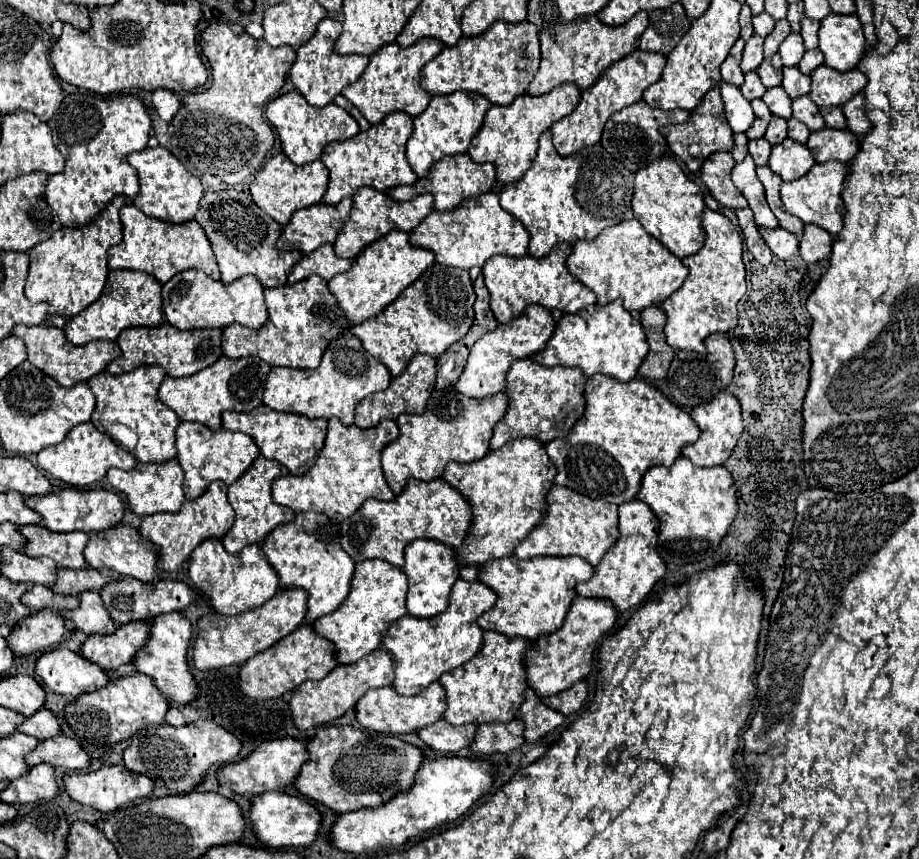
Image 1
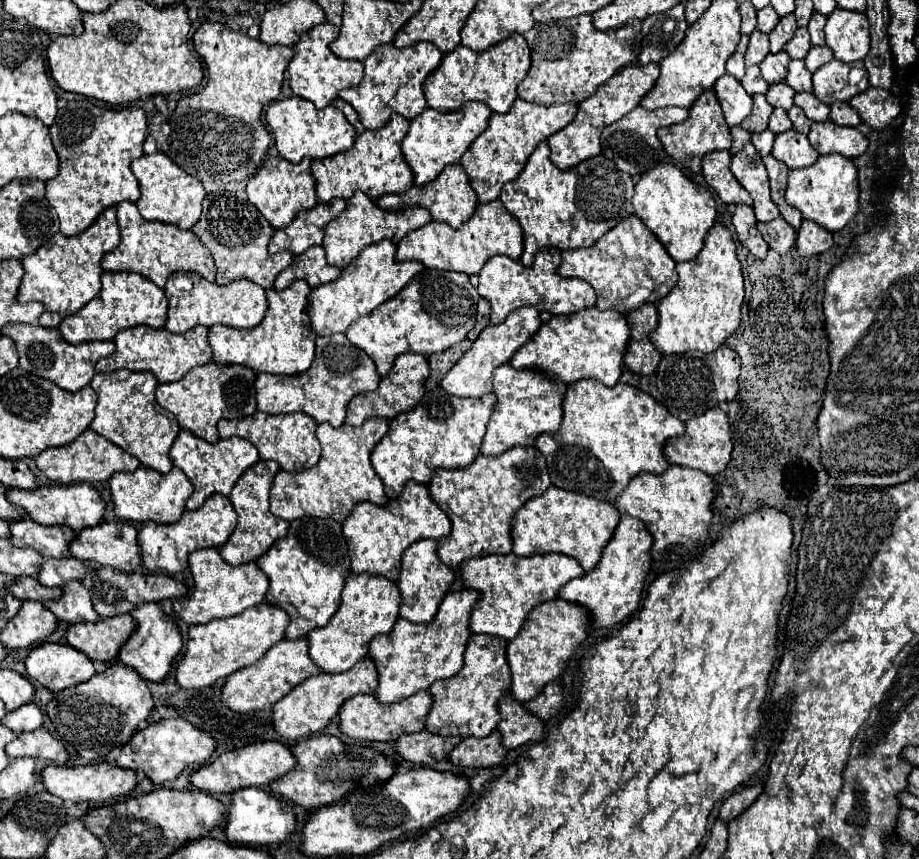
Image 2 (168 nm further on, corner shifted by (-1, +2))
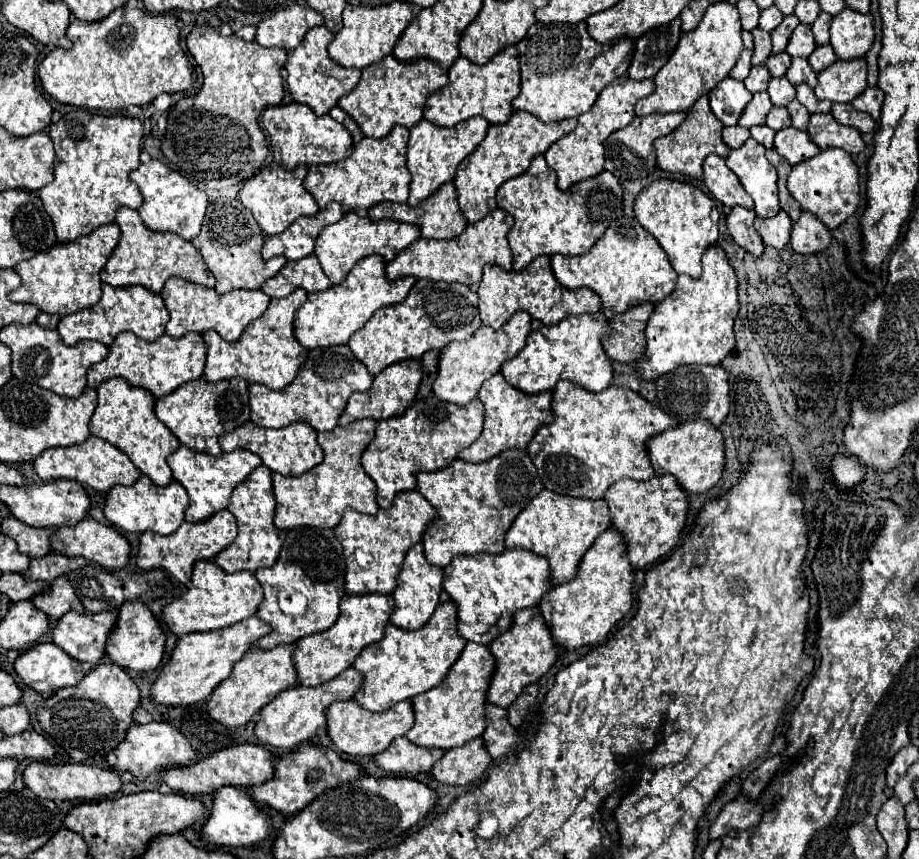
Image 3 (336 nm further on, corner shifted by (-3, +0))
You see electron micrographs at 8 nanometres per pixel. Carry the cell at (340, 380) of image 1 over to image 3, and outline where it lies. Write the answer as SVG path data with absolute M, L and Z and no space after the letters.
M329 346L309 350L303 368L297 378L283 390L269 390L263 384L249 386L251 422L263 428L283 428L291 422L305 422L317 432L329 432L337 426L337 420L345 408L351 392L367 392L373 376L349 350L349 346Z

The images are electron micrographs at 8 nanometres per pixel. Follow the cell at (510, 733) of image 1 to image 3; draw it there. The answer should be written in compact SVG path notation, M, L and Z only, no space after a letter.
M475 738L459 748L451 748L437 760L431 768L433 780L441 784L459 784L465 786L483 776L487 766L491 764L491 756L487 754L483 740Z

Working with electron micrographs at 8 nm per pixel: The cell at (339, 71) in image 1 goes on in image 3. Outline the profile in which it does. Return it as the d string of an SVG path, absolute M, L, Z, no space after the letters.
M317 26L317 28L311 28L303 42L287 52L287 62L285 62L285 70L287 70L287 86L289 86L289 92L293 96L295 102L299 104L305 104L305 106L311 106L315 114L323 116L327 114L333 106L337 106L337 100L345 94L349 94L359 78L361 78L361 70L359 68L343 68L339 66L337 62L333 62L327 54L327 46L329 42L333 40L333 34L325 28L325 26Z

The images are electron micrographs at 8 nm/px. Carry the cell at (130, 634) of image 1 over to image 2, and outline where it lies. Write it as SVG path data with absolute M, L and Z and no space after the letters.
M123 614L117 618L99 618L97 622L81 622L73 624L67 630L69 646L83 652L87 658L111 662L119 654L119 646L123 646L135 630L135 622L131 614Z

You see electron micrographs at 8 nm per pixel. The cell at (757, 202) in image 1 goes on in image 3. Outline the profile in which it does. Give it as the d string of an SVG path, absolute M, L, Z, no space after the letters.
M749 138L741 148L731 150L727 166L755 200L757 216L771 218L779 212L777 172L765 158L765 148L759 142Z

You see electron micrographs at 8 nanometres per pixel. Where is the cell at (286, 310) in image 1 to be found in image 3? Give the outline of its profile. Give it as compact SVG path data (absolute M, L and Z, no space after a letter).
M303 288L291 292L287 298L273 298L267 312L253 320L239 342L221 340L215 330L203 334L207 346L207 364L205 364L205 378L209 382L217 382L223 378L243 378L249 384L265 384L271 390L281 390L293 382L297 370L303 366L307 358L307 350L293 336L293 318L299 306L307 300L307 292Z

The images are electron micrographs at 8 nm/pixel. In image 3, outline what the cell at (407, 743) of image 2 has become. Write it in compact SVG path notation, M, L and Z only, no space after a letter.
M399 736L391 742L391 746L385 752L373 756L373 760L385 772L415 776L415 774L427 774L443 754L445 754L443 750L419 748L411 744L405 736Z

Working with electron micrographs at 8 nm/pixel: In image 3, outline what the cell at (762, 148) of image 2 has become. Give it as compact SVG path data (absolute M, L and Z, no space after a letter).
M751 126L751 138L755 138L759 144L763 144L767 150L773 148L773 136L775 130L771 130L769 126Z

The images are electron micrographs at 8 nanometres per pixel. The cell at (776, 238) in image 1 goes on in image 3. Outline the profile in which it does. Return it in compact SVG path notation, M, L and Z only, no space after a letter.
M779 210L779 214L773 218L757 218L755 220L755 230L763 238L763 242L777 250L781 250L789 242L791 226L793 226L793 222L787 216L787 212L783 212L783 210Z

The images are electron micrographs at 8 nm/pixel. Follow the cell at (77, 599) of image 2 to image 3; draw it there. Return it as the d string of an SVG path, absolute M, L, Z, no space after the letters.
M65 576L55 578L51 582L49 592L41 592L39 596L31 598L31 602L35 604L35 608L43 610L51 620L59 620L69 610L85 612L81 600L75 596L75 592L73 592L73 588Z

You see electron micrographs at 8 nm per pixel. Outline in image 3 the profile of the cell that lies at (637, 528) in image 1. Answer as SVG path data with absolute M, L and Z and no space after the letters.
M615 530L603 532L599 540L585 552L579 562L579 574L575 574L567 584L551 588L547 596L539 602L539 612L549 626L553 640L563 650L577 650L581 646L603 644L611 628L629 612L633 604L633 570L625 554L623 536Z

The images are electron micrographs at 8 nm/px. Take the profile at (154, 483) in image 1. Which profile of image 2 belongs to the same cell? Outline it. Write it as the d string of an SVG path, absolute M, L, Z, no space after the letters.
M139 466L135 472L117 472L109 480L111 484L111 498L115 504L115 514L123 520L135 522L161 522L173 524L185 512L185 500L193 494L193 484L187 480L185 472L177 466L169 470L169 474L157 474L147 466Z

